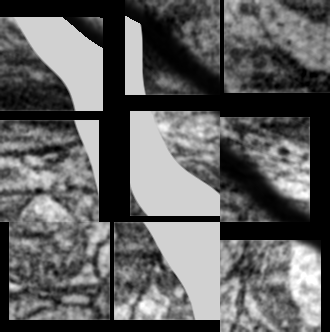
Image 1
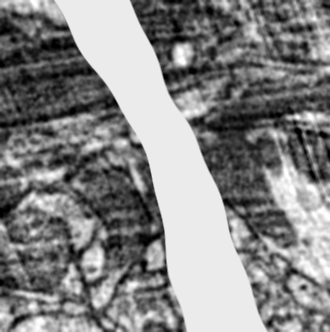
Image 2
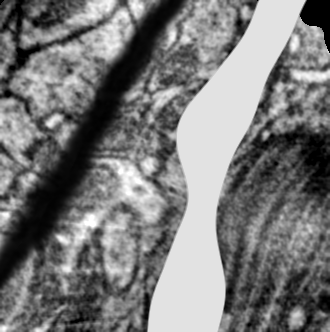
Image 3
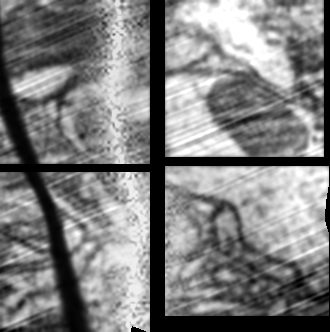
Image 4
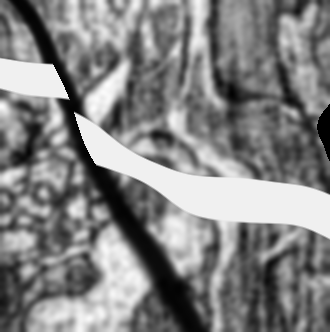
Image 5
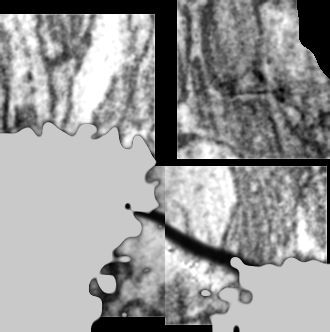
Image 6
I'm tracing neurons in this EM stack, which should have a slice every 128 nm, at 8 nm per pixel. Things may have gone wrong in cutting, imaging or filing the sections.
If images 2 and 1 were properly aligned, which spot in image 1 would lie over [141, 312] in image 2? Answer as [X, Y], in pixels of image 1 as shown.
[163, 308]

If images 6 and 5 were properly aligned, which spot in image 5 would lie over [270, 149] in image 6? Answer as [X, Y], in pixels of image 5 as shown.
[269, 151]

